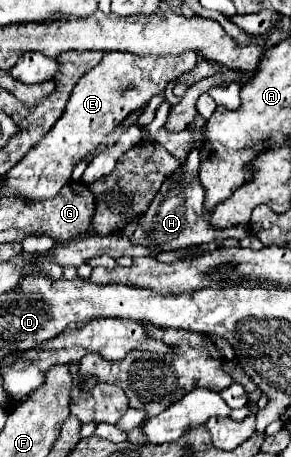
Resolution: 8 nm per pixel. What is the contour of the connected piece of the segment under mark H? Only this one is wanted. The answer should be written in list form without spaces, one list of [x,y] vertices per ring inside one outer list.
[[[193,149],[187,155],[185,165],[181,167],[181,175],[177,175],[177,179],[173,179],[173,183],[163,183],[159,193],[153,197],[151,205],[147,207],[147,211],[143,215],[139,215],[137,227],[131,235],[133,245],[153,247],[153,249],[161,249],[161,251],[177,251],[183,247],[187,249],[187,247],[195,247],[195,245],[217,241],[217,239],[219,241],[227,239],[227,237],[243,239],[243,237],[251,235],[249,227],[244,224],[224,229],[215,229],[209,225],[205,209],[203,209],[205,191],[201,191],[201,183],[197,183],[197,167],[201,167],[199,151]]]

